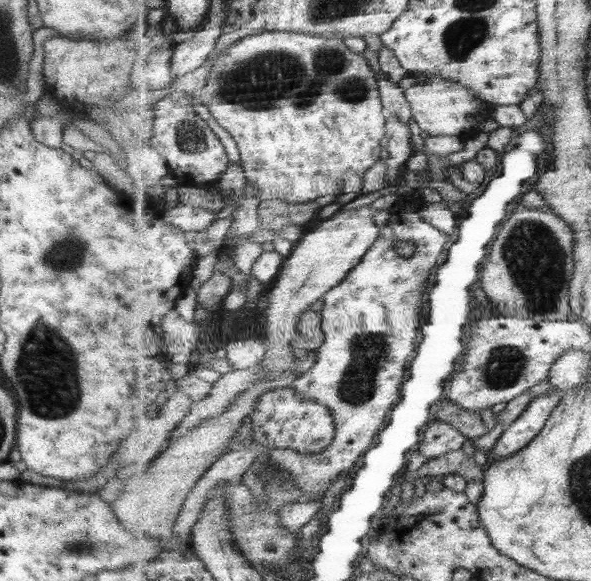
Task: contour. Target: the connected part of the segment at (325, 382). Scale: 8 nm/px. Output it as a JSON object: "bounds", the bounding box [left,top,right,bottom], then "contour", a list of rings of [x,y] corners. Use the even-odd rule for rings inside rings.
{"bounds":[268,194,450,498],"contour":[[[410,194],[410,199],[399,198],[390,207],[390,217],[381,229],[380,237],[375,246],[362,258],[355,269],[348,274],[339,286],[331,289],[323,297],[323,329],[325,341],[318,349],[318,362],[305,374],[302,374],[290,387],[304,398],[312,398],[320,405],[332,410],[335,416],[335,439],[326,452],[319,455],[303,455],[293,450],[270,450],[268,452],[273,465],[280,470],[289,472],[296,484],[302,487],[308,495],[318,495],[322,498],[336,479],[352,469],[360,461],[360,457],[377,442],[382,428],[387,424],[390,412],[395,409],[401,396],[400,387],[405,383],[404,377],[410,370],[414,353],[417,353],[418,343],[421,343],[421,333],[424,322],[420,319],[424,291],[433,285],[432,269],[438,265],[438,255],[444,251],[450,235],[428,223],[418,213],[424,204],[420,198]],[[397,241],[409,241],[417,246],[412,257],[400,255],[395,245]]]}

